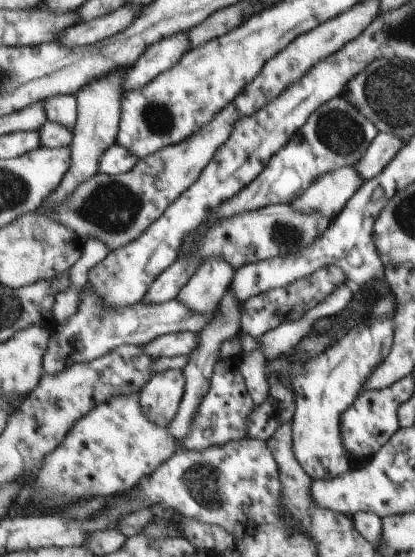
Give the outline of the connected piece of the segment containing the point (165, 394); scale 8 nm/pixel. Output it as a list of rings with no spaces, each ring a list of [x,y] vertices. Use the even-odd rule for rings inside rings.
[[[169,370],[153,376],[140,392],[144,413],[160,427],[167,427],[177,416],[184,401],[185,377],[183,371]]]

